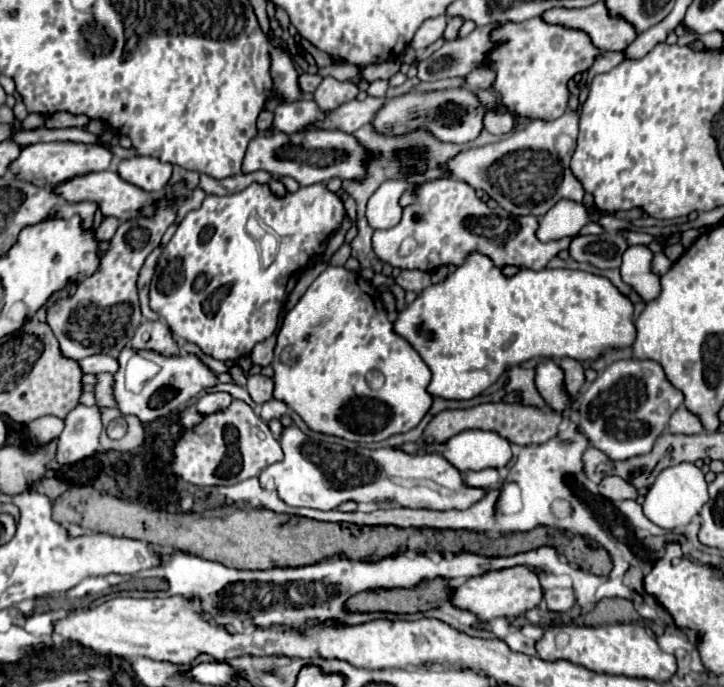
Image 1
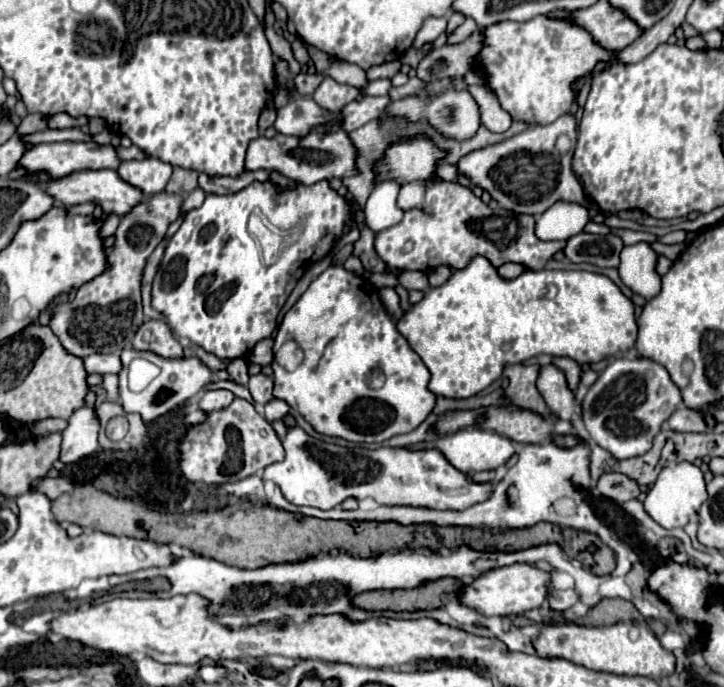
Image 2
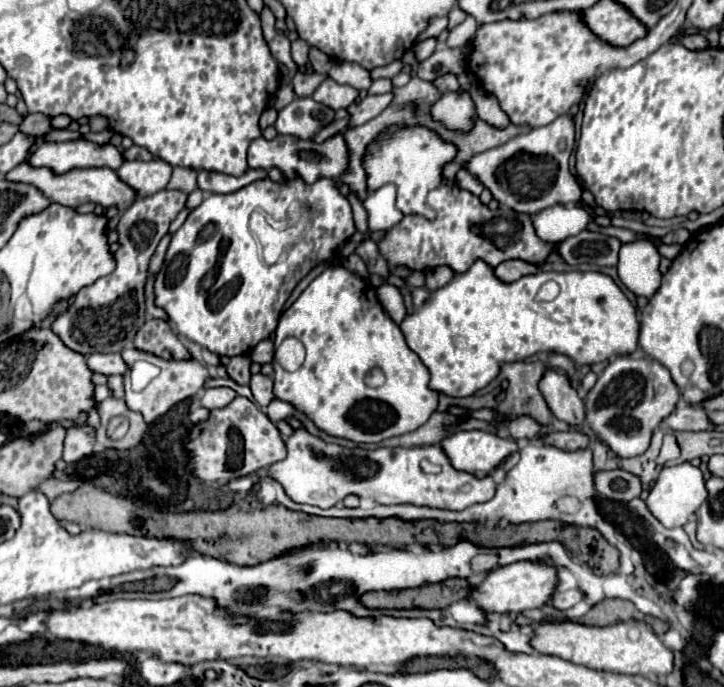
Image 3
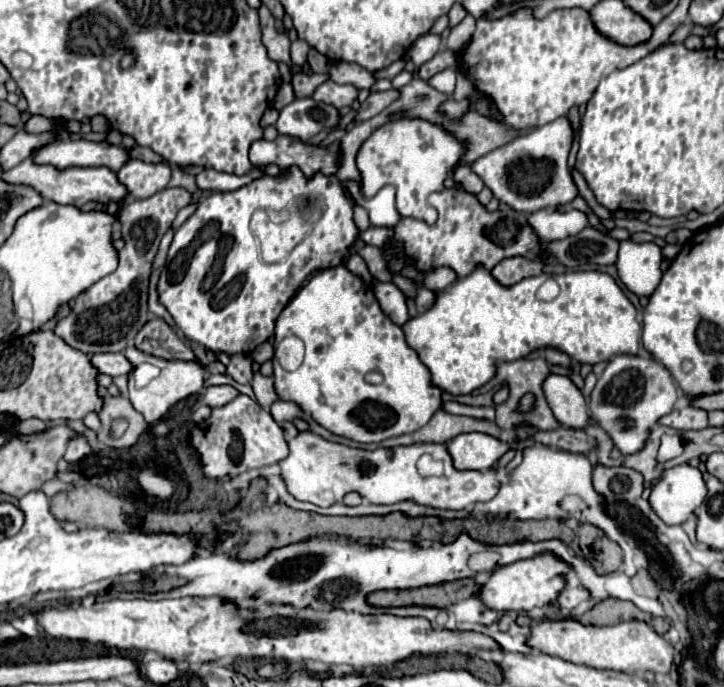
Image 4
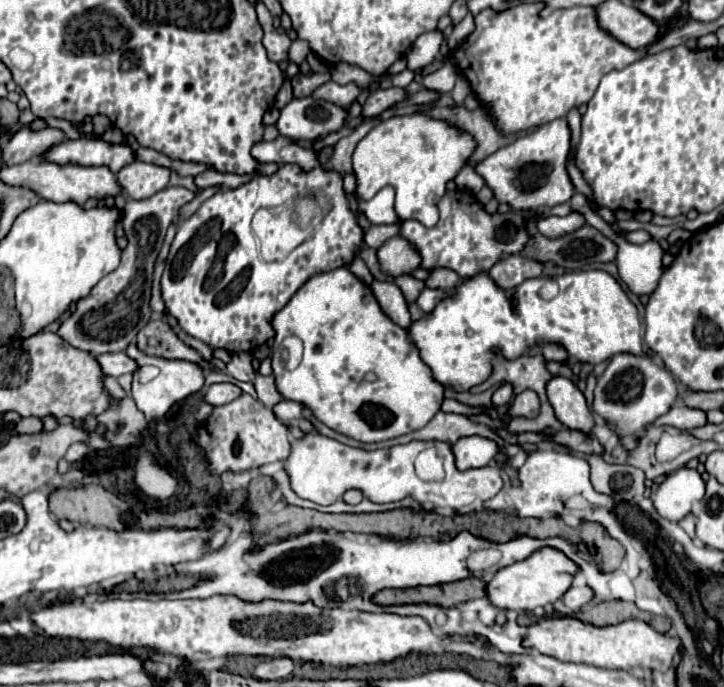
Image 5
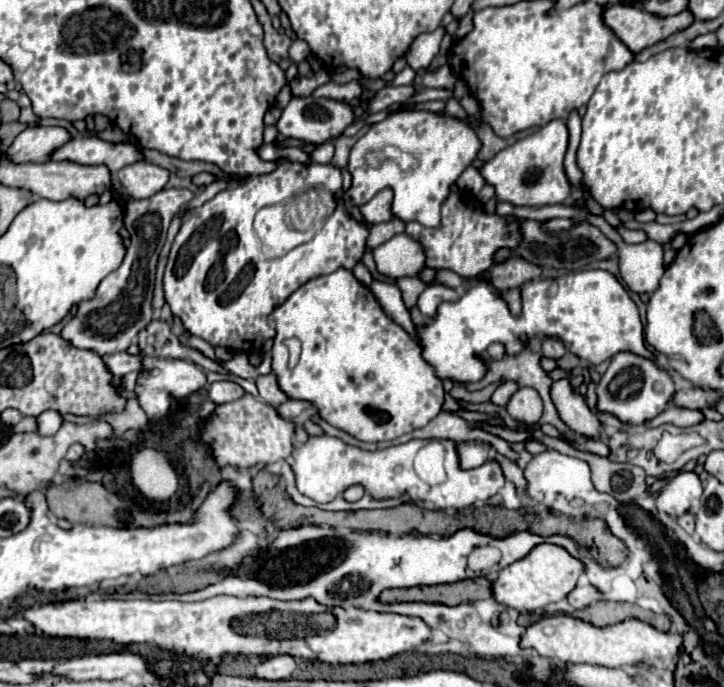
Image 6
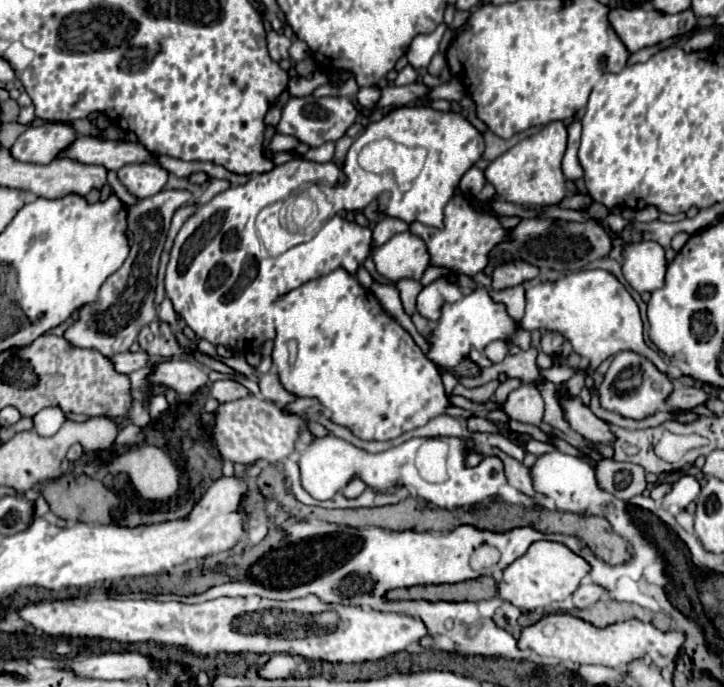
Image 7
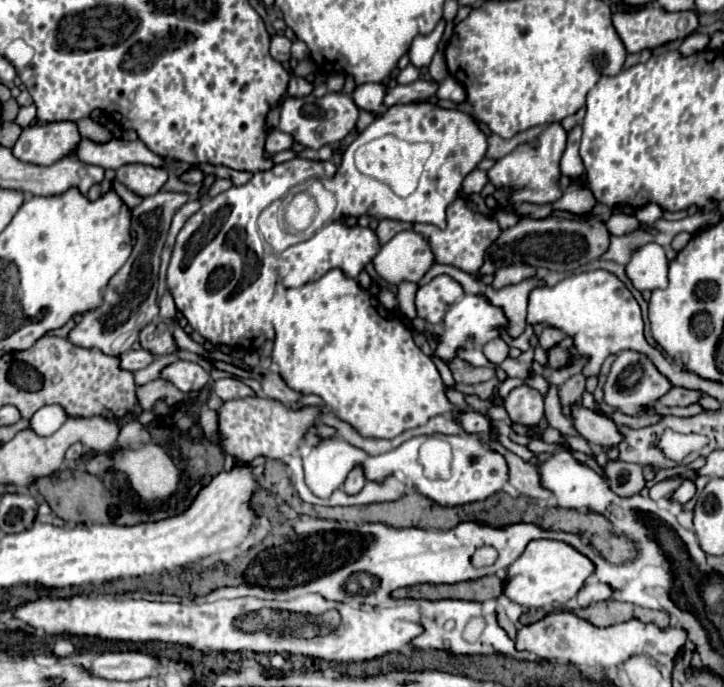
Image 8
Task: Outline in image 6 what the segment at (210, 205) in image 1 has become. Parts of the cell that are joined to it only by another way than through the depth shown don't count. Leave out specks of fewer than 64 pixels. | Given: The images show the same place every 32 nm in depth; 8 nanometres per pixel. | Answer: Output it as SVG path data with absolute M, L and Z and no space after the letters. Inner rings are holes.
M282 162L272 174L250 176L246 182L218 192L212 200L204 202L200 210L194 210L190 216L184 218L168 256L168 264L164 272L164 298L172 314L182 320L182 326L192 336L198 336L212 346L224 346L236 352L258 352L262 344L274 336L272 328L266 324L266 316L276 308L276 304L282 304L296 288L306 284L310 278L330 274L338 268L352 270L366 250L366 238L368 238L368 228L358 224L344 206L342 174L338 168L330 164L302 166L296 162ZM312 188L317 188L317 194L318 188L324 188L330 194L334 194L334 198L338 200L336 210L323 222L319 219L310 227L314 230L314 236L306 244L290 250L284 258L264 258L262 242L252 228L254 214L260 208L270 208L270 206L284 206L284 212L288 212L287 209L294 207L296 196Z

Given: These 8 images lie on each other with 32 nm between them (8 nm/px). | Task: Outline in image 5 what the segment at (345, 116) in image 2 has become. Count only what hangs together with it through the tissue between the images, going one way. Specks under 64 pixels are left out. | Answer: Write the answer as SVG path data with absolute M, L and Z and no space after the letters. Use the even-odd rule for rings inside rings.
M388 88L388 90L374 90L370 92L370 96L366 98L364 106L362 106L362 118L372 118L382 114L384 110L388 110L392 104L402 102L404 100L404 90L402 88Z

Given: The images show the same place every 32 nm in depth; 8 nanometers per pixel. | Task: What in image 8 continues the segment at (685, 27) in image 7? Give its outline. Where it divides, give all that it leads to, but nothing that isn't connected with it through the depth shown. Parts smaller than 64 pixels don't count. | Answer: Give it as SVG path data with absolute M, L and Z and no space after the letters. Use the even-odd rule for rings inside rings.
M646 4L646 6L636 8L636 10L624 10L624 12L612 14L612 24L614 24L620 40L624 42L626 50L628 52L640 52L644 48L658 48L658 46L664 46L668 42L682 40L682 38L690 36L698 28L698 14L692 10L666 12L664 8L660 8L656 4L652 4L652 6Z

